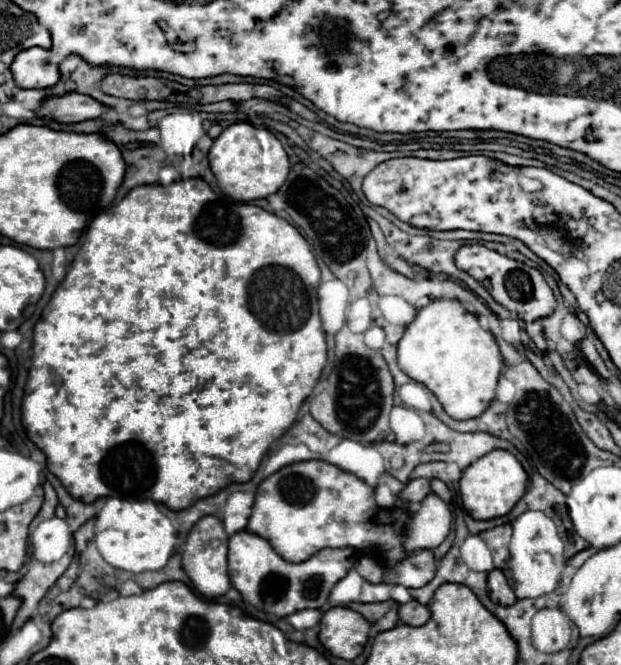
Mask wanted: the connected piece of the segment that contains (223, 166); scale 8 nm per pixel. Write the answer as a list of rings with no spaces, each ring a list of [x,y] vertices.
[[[233,123],[215,139],[209,151],[209,165],[219,183],[219,189],[225,195],[229,195],[233,201],[243,201],[243,203],[253,201],[253,199],[263,199],[271,193],[277,193],[289,175],[289,159],[287,159],[287,153],[281,141],[265,127],[253,127],[249,123]]]

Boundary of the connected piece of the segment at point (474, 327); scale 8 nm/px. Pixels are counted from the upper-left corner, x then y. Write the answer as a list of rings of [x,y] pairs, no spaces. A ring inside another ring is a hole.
[[[435,299],[427,307],[417,311],[417,317],[411,325],[407,325],[405,335],[399,341],[399,369],[409,375],[411,379],[423,383],[443,405],[445,413],[453,419],[473,419],[479,417],[495,399],[497,379],[503,367],[499,345],[491,331],[483,329],[473,313],[469,313],[459,301],[455,299]]]

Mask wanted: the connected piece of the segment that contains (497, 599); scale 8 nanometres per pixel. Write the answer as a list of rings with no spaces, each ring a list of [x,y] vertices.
[[[493,569],[491,573],[487,573],[487,589],[489,589],[489,595],[491,595],[493,603],[513,605],[517,601],[515,593],[509,587],[509,583],[507,583],[507,579],[505,579],[501,569]]]

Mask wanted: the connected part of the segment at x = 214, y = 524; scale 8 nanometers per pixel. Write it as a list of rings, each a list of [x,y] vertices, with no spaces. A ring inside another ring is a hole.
[[[213,515],[201,517],[187,535],[185,551],[183,551],[183,571],[193,581],[195,589],[207,599],[221,597],[231,589],[227,575],[227,539],[229,537],[223,529],[223,523]]]

